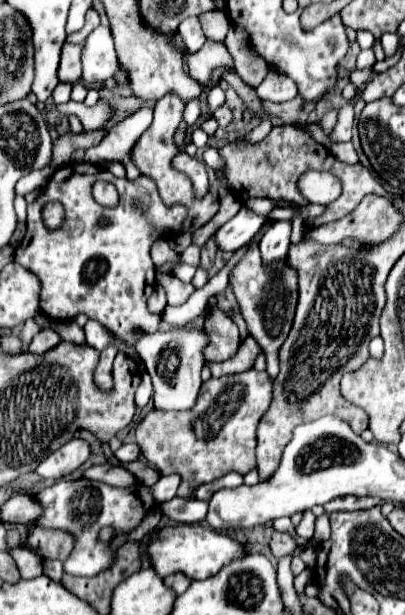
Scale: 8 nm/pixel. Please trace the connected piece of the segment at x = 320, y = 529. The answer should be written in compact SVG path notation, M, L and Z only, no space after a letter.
M327 513L321 515L317 519L317 525L315 525L315 535L313 535L317 541L327 541L331 537L331 529L329 529L329 519L327 519Z

